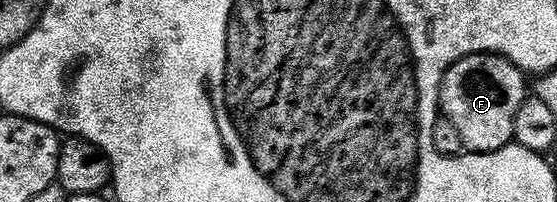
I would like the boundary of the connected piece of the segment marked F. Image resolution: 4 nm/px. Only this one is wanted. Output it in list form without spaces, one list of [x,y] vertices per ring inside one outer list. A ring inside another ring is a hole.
[[[473,54],[448,68],[442,81],[440,110],[454,125],[456,133],[470,150],[494,156],[498,149],[514,142],[514,125],[528,97],[527,79],[507,58],[496,54]]]

